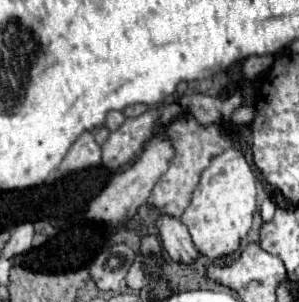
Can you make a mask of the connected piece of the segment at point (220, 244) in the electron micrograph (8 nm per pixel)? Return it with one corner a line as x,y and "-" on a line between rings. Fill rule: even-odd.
227,147
221,155
213,157
209,167
201,173
199,185
195,187
181,221
189,227
199,253
217,259
231,255
239,247
241,239
251,229
257,208
256,175
237,147

